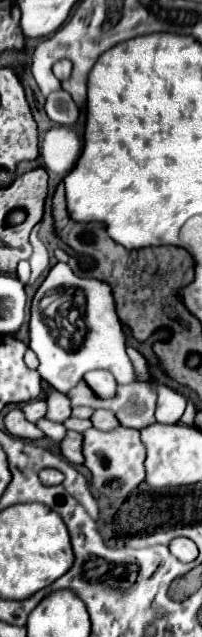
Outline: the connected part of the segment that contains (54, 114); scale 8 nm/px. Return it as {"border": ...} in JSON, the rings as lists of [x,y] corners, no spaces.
{"border":[[[55,91],[45,101],[45,113],[55,125],[73,125],[79,117],[79,109],[71,95],[65,91]]]}

